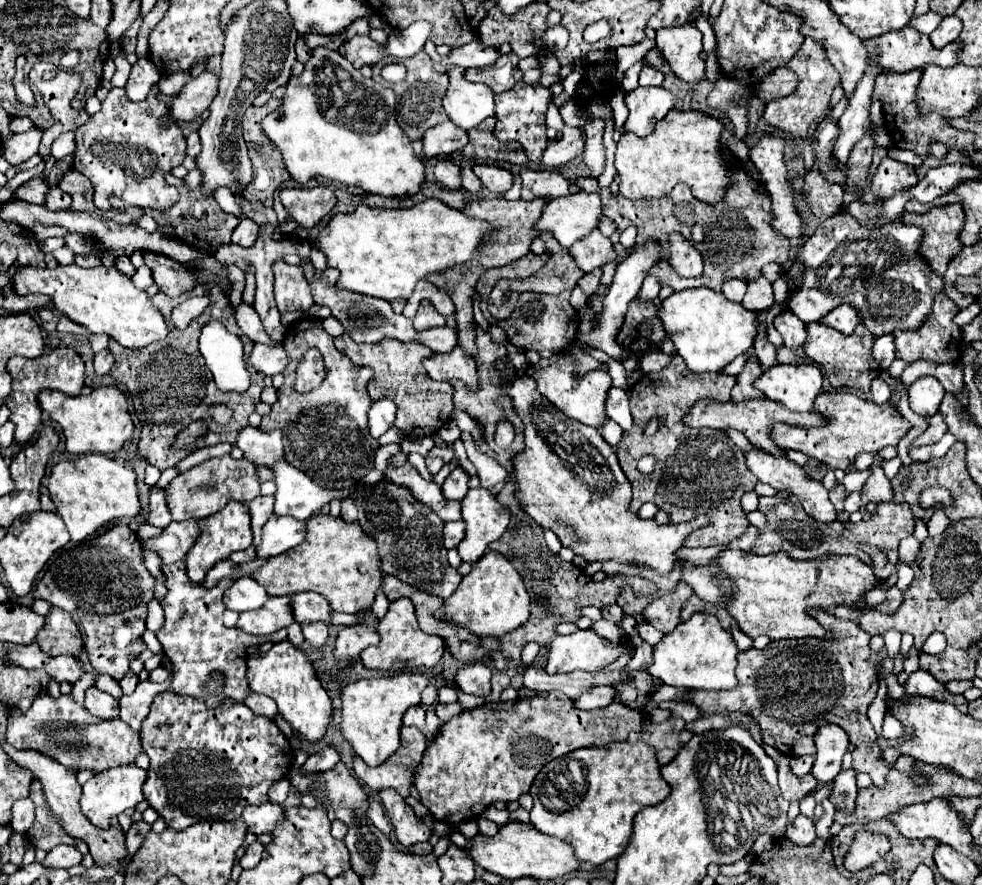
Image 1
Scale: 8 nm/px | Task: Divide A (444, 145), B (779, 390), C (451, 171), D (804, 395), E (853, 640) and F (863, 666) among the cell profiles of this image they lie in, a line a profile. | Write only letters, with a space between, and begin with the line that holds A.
A
B D
C
E F

